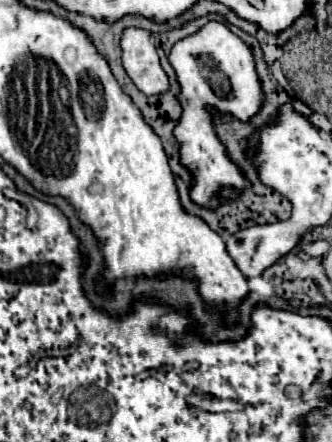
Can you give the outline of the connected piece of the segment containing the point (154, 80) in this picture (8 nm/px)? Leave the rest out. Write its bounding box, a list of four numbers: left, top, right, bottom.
[121,28,169,96]

